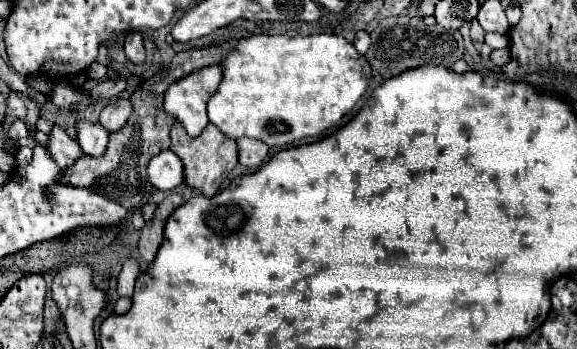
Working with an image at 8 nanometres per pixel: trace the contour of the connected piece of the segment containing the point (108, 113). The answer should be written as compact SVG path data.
M114 98L108 102L108 106L102 110L100 114L100 124L108 130L108 132L114 132L114 130L120 130L126 120L130 118L132 114L132 104L130 100L124 100L124 98Z

